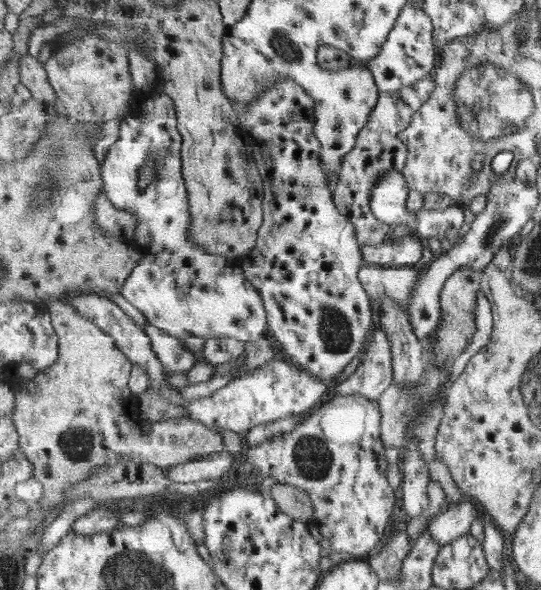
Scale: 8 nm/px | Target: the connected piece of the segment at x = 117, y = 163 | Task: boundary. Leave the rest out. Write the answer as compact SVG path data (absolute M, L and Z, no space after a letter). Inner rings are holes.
M160 87L140 90L132 101L130 111L120 124L120 138L110 146L106 160L101 162L105 194L119 210L131 213L137 218L136 248L141 261L122 287L122 296L135 306L147 322L164 330L176 339L192 336L205 339L233 339L241 342L255 342L264 338L269 329L269 314L260 291L248 281L245 271L230 265L231 260L206 251L191 240L193 218L189 202L189 190L183 176L181 148L183 136L177 130L178 114L173 98ZM154 159L157 162L157 179L143 187L140 184L142 165Z

